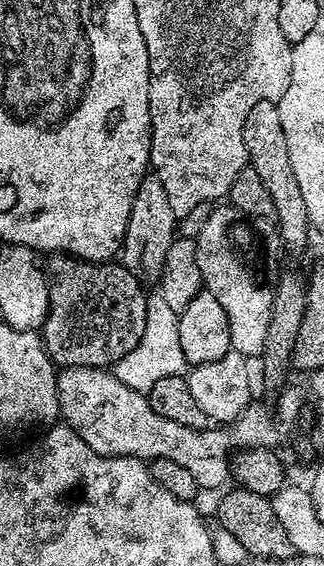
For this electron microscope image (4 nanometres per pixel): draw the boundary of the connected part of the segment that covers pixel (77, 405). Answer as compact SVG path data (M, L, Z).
M60 368L56 377L61 417L87 446L104 456L128 453L128 448L120 448L124 432L128 432L128 440L132 440L132 444L140 444L140 440L144 440L144 412L154 412L154 406L150 406L143 391L132 396L135 389L128 392L130 386L120 388L123 382L116 384L118 379L103 368Z

